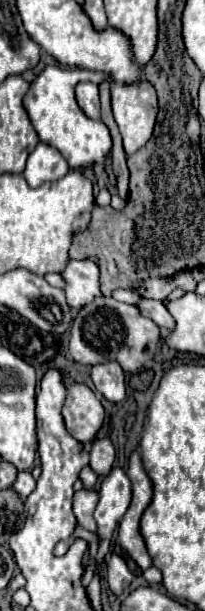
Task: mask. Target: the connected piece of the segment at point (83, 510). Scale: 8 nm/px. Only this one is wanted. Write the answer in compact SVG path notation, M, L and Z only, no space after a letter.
M81 489L75 493L73 513L77 517L77 523L87 531L97 531L97 523L93 519L93 511L95 511L97 501L99 501L99 493L93 489Z

